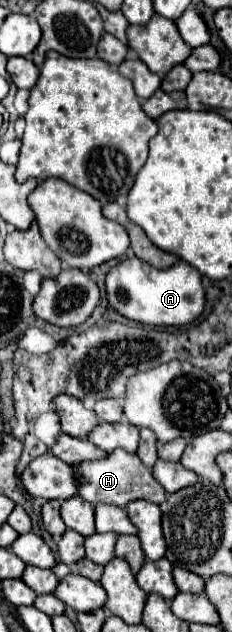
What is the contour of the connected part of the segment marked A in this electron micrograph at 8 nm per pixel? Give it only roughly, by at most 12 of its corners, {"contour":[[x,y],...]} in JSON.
{"contour":[[126,258],[106,274],[124,318],[186,326],[206,306],[182,260],[158,270]]}

